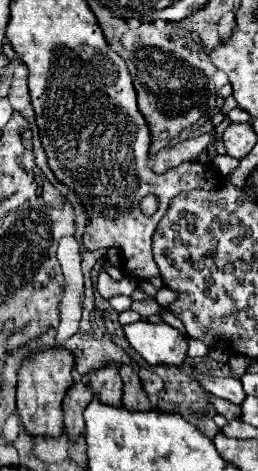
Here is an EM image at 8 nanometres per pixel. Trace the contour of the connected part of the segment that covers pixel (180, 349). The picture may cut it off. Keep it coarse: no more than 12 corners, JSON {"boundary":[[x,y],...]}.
{"boundary":[[166,322],[124,326],[128,344],[150,364],[178,366],[186,338]]}

